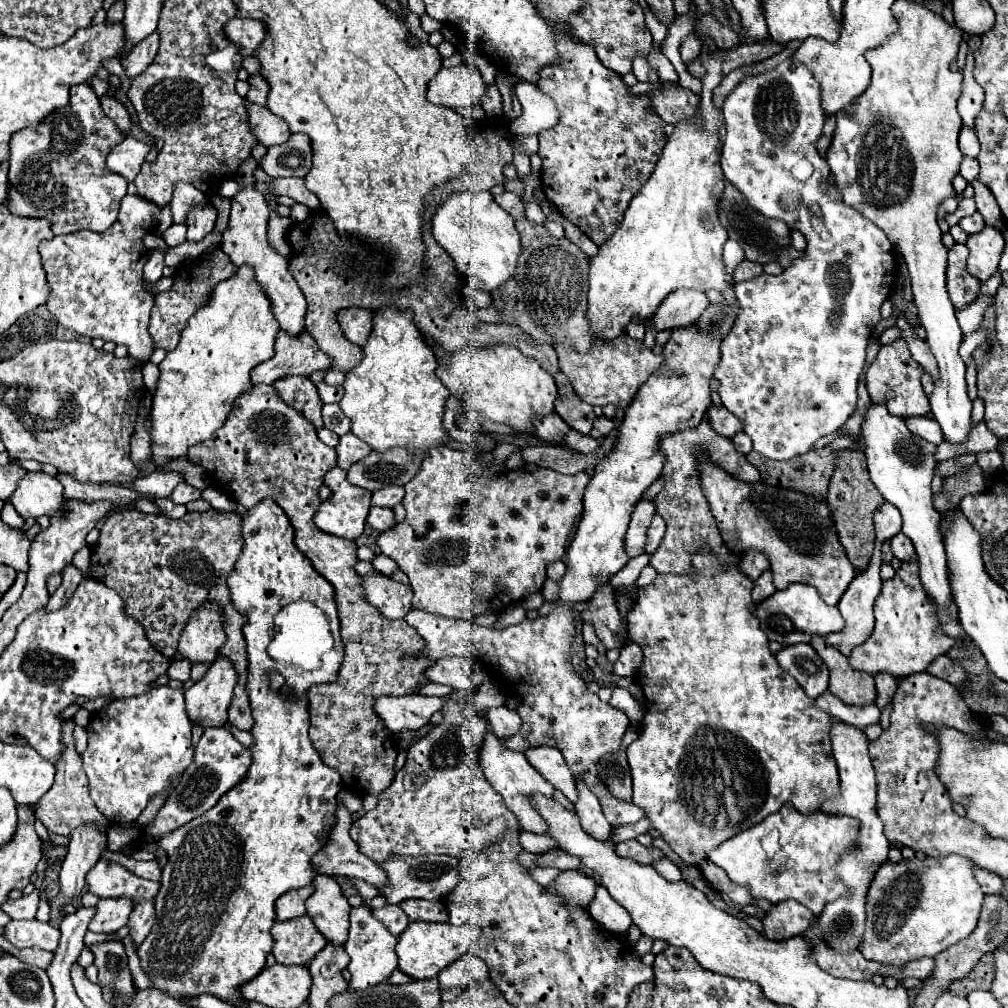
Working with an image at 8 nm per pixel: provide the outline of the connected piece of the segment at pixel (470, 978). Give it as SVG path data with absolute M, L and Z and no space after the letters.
M476 954L460 956L452 966L444 968L438 974L440 988L466 988L472 982L480 982L488 978L488 966Z

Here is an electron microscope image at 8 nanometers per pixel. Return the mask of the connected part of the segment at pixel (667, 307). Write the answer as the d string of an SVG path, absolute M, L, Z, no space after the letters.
M676 290L672 292L656 310L652 316L652 322L656 330L674 330L682 326L690 326L692 322L698 320L698 316L704 312L708 306L706 294L698 290Z

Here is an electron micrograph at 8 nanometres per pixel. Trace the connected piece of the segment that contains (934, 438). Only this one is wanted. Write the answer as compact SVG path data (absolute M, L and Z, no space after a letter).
M910 416L906 418L906 426L914 436L920 436L932 444L940 444L944 440L940 432L940 424L932 416Z

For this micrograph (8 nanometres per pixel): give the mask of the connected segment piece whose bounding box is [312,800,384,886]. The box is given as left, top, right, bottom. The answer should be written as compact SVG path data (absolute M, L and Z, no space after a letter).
M336 800L338 810L336 810L336 826L332 828L332 838L330 846L322 848L312 856L312 864L316 874L324 876L354 876L370 882L372 886L380 884L384 880L384 872L376 868L374 860L364 856L358 848L358 844L350 838L348 830L354 824L352 812L342 804L342 800Z

